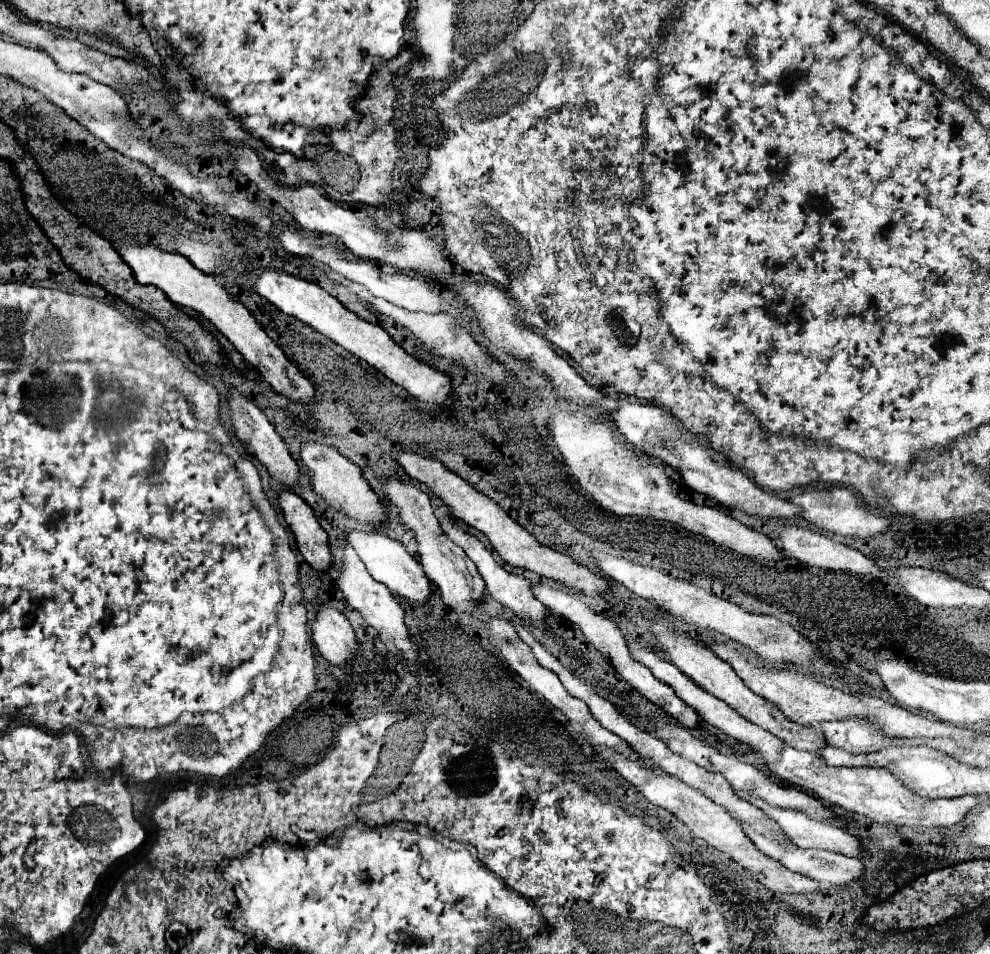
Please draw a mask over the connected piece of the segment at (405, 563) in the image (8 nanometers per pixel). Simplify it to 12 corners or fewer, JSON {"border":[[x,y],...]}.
{"border":[[348,532],[370,576],[424,606],[432,584],[402,542]]}

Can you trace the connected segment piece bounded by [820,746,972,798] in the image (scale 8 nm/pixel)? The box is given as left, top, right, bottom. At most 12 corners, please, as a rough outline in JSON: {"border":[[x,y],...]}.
{"border":[[926,746],[852,756],[820,750],[830,766],[888,768],[924,798],[972,794],[972,768]]}

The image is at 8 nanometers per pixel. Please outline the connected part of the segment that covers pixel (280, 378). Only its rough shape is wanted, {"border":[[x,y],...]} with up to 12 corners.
{"border":[[118,242],[140,284],[210,320],[276,392],[314,384],[240,302],[180,254]]}

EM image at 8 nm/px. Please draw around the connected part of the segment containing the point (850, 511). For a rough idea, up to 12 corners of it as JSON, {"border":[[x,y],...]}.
{"border":[[848,488],[790,498],[800,516],[850,538],[888,532],[888,518],[858,506]]}

